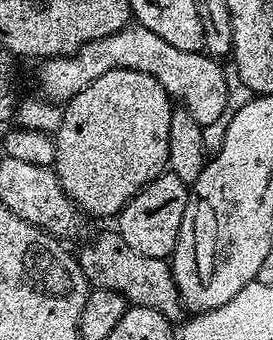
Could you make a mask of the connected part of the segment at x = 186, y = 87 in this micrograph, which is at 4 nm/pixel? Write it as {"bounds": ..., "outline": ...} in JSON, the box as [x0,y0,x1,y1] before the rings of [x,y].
{"bounds":[37,25,230,129],"outline":[[[128,25],[108,37],[83,43],[73,55],[56,55],[52,59],[41,60],[37,64],[38,87],[45,98],[62,105],[80,93],[80,89],[92,85],[96,77],[104,77],[104,73],[112,69],[136,69],[140,73],[148,73],[148,77],[156,77],[171,100],[180,101],[203,129],[210,129],[222,114],[227,114],[226,102],[230,99],[230,87],[226,84],[221,65],[217,58],[211,58],[202,51],[185,51],[168,45],[168,41],[156,37],[152,29]]]}

